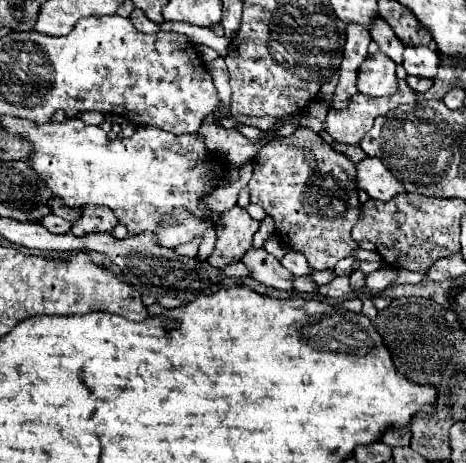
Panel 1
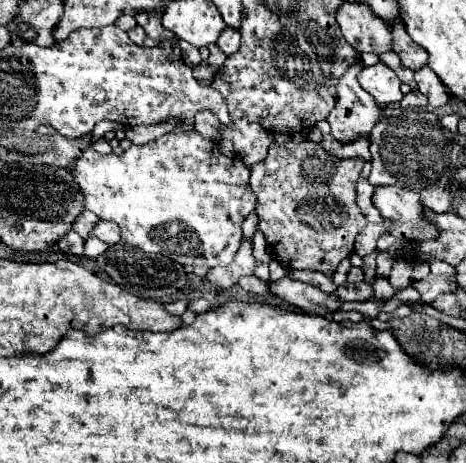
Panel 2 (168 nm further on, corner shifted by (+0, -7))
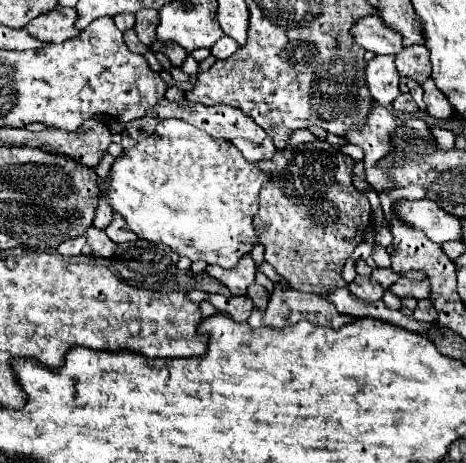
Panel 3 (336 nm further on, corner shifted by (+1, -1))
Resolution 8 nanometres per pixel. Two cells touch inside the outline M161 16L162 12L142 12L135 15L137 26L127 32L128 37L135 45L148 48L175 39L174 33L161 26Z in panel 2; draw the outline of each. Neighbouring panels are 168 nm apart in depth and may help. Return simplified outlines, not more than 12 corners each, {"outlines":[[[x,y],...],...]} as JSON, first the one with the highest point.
{"outlines":[[[162,12],[135,15],[137,26],[147,37],[160,43],[175,39],[161,26]],[[142,27],[127,32],[135,45],[156,47],[159,41],[147,37]]]}

